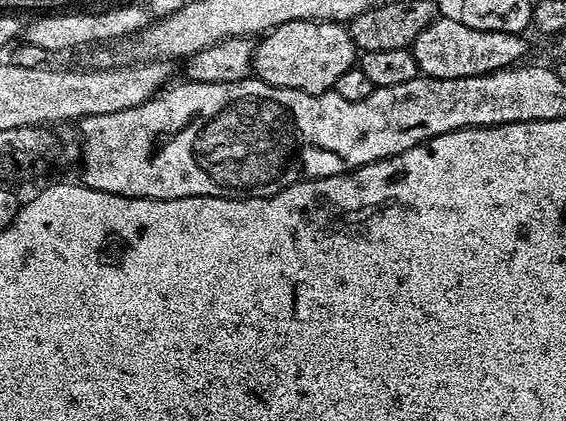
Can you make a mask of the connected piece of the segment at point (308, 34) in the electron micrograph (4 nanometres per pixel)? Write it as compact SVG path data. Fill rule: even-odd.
M292 21L274 25L256 42L253 73L256 80L308 93L328 93L343 71L354 68L359 50L348 28L339 21Z

